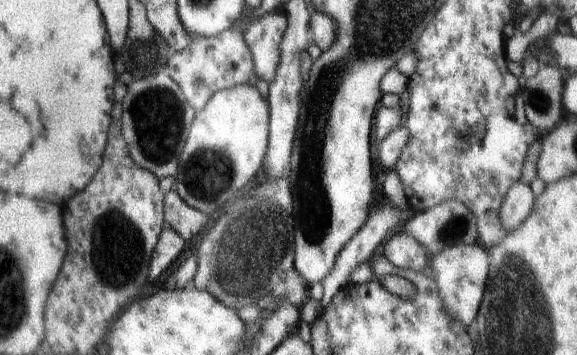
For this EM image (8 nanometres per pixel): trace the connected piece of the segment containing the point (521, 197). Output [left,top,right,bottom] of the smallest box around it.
[498,180,535,236]

